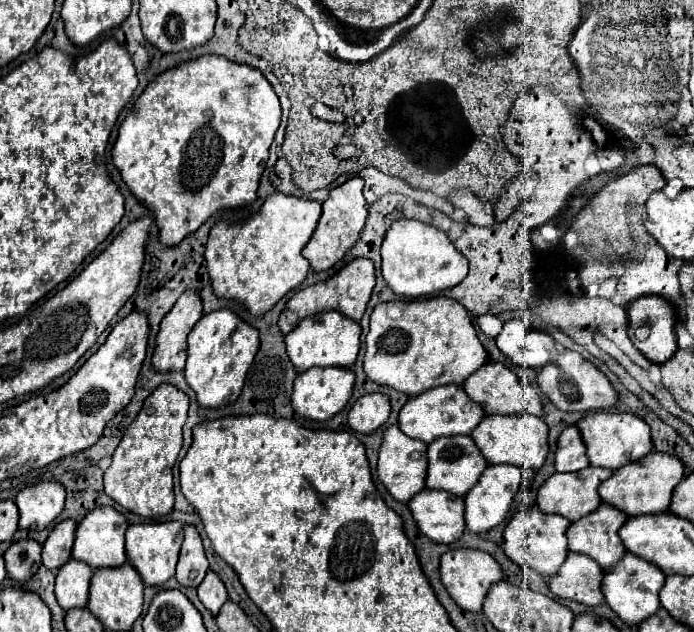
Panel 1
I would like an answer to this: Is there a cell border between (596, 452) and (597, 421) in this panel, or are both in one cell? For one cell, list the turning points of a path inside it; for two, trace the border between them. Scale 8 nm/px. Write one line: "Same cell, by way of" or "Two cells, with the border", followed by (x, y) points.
Same cell, by way of (601, 437)

